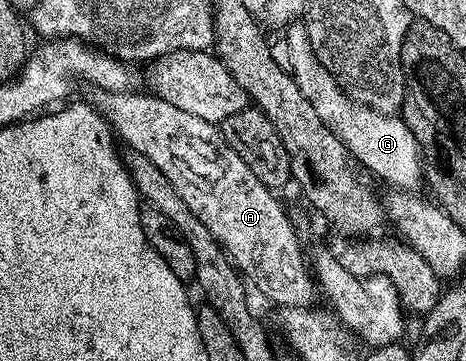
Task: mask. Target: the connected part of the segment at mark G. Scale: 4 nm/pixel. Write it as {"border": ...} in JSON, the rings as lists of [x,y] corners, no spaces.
{"border":[[[294,20],[284,27],[283,41],[291,52],[289,70],[295,84],[299,84],[299,92],[303,92],[307,100],[311,100],[311,108],[315,108],[319,120],[323,120],[323,124],[331,128],[331,132],[335,132],[337,139],[349,149],[350,155],[366,171],[369,169],[375,177],[390,182],[398,191],[416,191],[417,182],[419,186],[423,178],[423,155],[411,128],[407,128],[405,119],[373,110],[364,102],[350,98],[337,78],[315,56],[309,39],[309,28],[304,21]]]}

